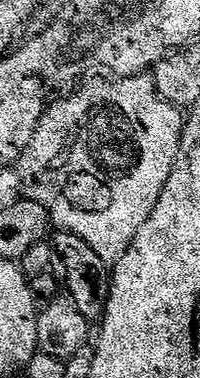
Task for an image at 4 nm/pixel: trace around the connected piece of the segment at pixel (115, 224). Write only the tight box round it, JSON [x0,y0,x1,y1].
[16,74,184,266]

